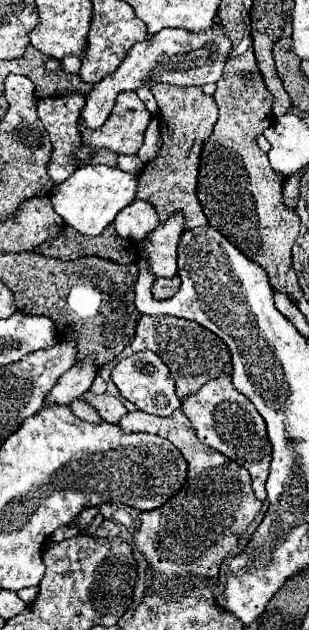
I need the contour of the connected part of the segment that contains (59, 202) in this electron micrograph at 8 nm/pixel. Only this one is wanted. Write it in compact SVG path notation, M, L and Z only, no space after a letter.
M85 165L51 191L51 201L67 225L83 235L99 235L115 219L115 215L135 199L137 181L139 175L121 171L119 167L111 169L105 165Z

